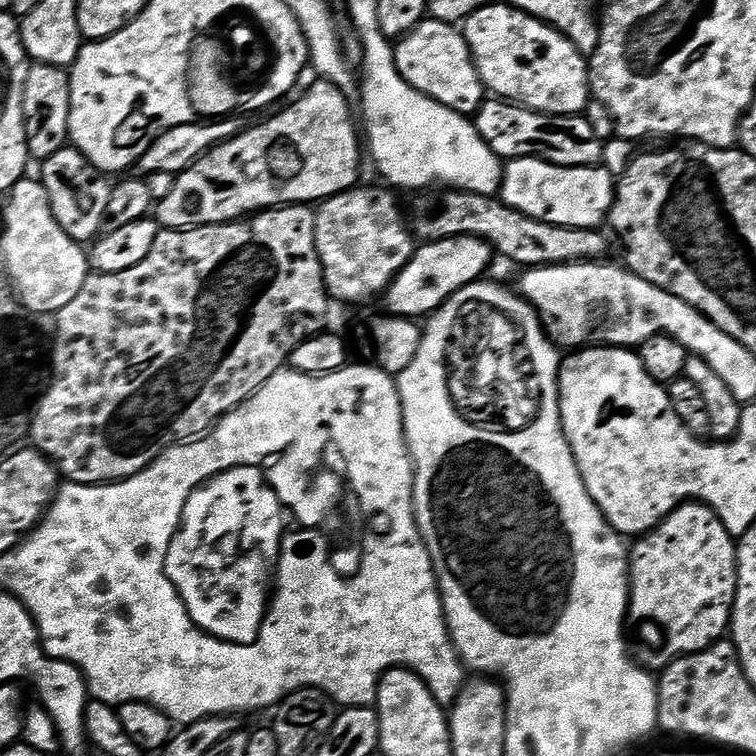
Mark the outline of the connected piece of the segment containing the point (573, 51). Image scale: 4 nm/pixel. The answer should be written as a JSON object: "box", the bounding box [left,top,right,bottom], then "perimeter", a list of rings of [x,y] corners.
{"box":[462,2,590,116],"perimeter":[[[493,2],[469,16],[462,24],[464,37],[472,51],[472,60],[476,63],[485,89],[505,101],[515,102],[533,112],[542,112],[549,116],[575,116],[583,113],[590,104],[589,61],[585,53],[579,52],[562,33],[549,24],[543,24],[541,20],[504,4]]]}

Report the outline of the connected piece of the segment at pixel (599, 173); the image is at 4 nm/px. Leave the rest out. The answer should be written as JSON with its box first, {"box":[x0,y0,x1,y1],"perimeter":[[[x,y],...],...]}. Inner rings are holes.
{"box":[498,156,616,230],"perimeter":[[[527,156],[526,158],[509,160],[503,165],[498,196],[506,206],[510,206],[538,222],[546,222],[563,228],[596,230],[607,221],[608,211],[616,197],[616,180],[602,166],[563,168],[557,164],[539,160],[537,156]]]}

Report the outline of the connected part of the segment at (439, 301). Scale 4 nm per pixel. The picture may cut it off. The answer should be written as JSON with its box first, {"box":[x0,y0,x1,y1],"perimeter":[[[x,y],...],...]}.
{"box":[387,236,494,318],"perimeter":[[[455,236],[421,243],[413,251],[410,262],[394,277],[388,287],[387,311],[393,316],[409,318],[431,316],[458,290],[468,284],[477,283],[487,273],[484,271],[491,266],[492,256],[494,257],[492,245],[477,236]]]}

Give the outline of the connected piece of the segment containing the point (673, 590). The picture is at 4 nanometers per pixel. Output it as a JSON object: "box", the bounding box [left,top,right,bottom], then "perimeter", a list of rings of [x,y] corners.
{"box":[626,502,738,674],"perimeter":[[[685,502],[633,544],[636,545],[631,545],[628,566],[630,591],[626,632],[634,645],[636,663],[656,674],[666,665],[673,664],[679,656],[701,652],[716,641],[725,639],[732,623],[732,607],[736,601],[738,544],[711,508],[699,502]]]}

